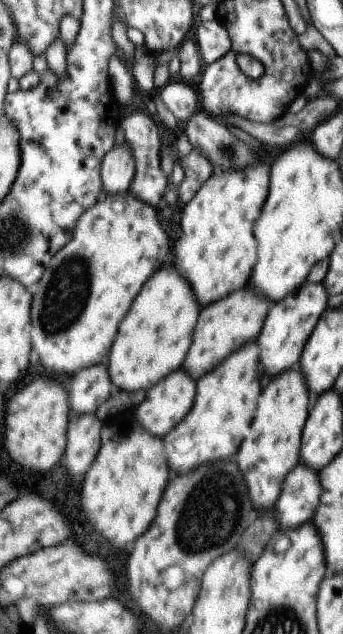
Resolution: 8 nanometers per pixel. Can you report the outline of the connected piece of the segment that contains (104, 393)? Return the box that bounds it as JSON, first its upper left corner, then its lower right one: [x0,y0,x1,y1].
[67,364,113,416]

